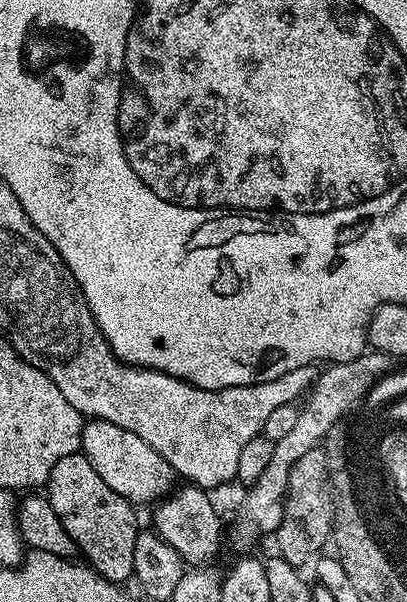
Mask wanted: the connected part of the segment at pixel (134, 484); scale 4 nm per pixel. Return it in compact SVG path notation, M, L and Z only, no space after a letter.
M88 420L83 427L81 452L91 460L93 467L97 467L97 475L101 475L117 495L139 507L168 496L177 481L175 470L163 456L149 447L145 439L133 435L133 431L125 431L125 427L117 427L117 423Z

